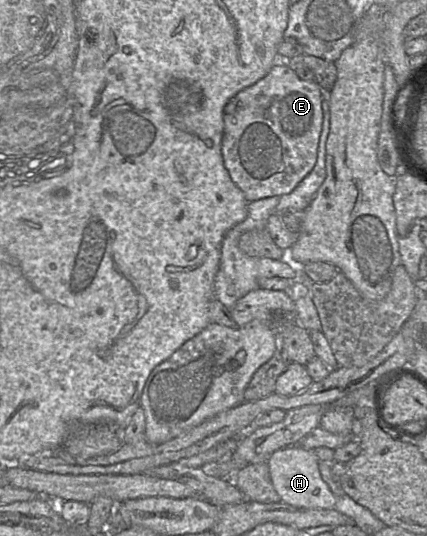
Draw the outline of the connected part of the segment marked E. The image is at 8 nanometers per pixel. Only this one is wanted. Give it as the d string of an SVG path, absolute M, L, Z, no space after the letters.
M279 58L265 77L238 92L224 107L224 134L221 145L224 166L229 172L232 181L240 188L249 203L262 198L288 194L312 171L316 164L323 124L323 90L316 81L305 81L300 79L295 70L287 66L287 64L288 61L283 61L283 59Z

